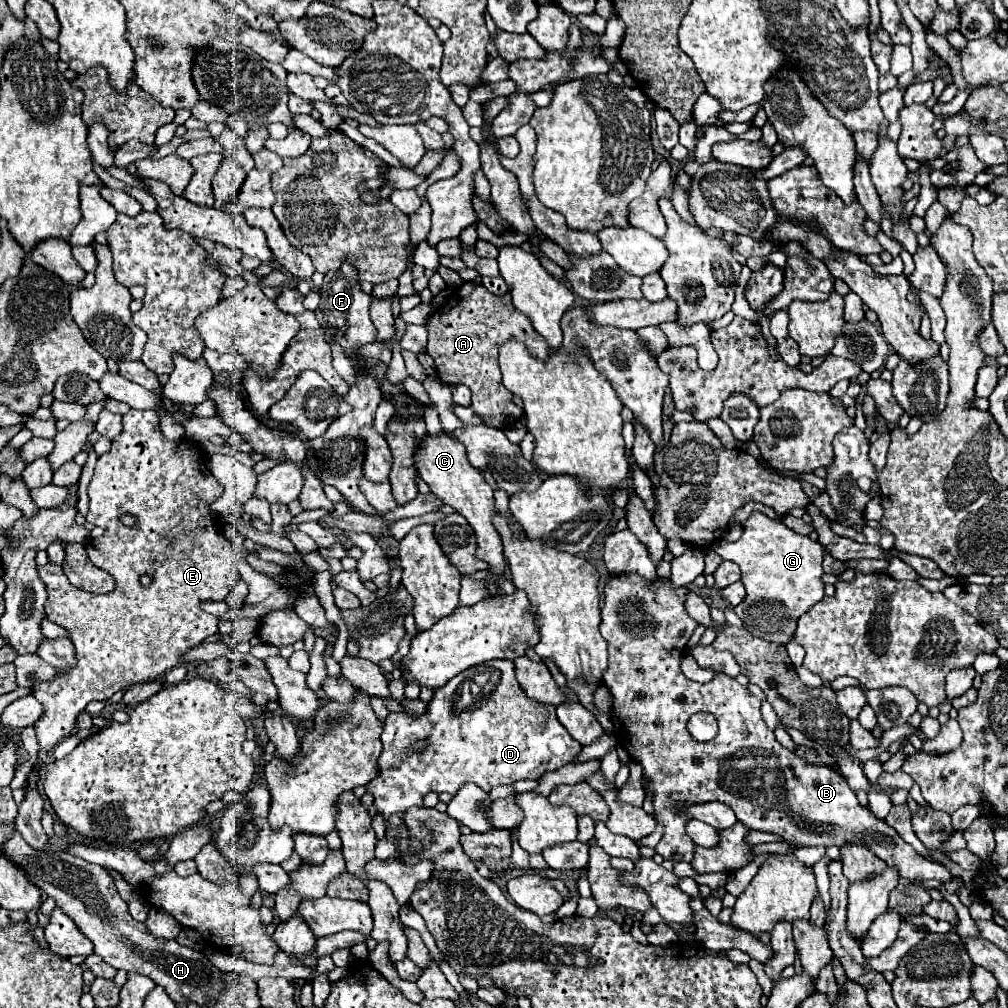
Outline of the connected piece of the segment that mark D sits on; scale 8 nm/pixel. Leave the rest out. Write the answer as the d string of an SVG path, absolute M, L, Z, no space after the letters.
M491 660L451 678L445 686L433 692L425 714L411 716L405 712L391 712L385 720L381 742L383 752L379 760L391 760L391 764L379 766L377 778L371 780L365 790L375 798L373 806L385 820L395 812L421 806L423 796L429 792L449 792L455 796L459 788L469 782L491 792L495 786L511 784L515 780L535 780L545 772L572 762L581 752L581 744L559 724L555 706L539 704L527 698L523 688L519 688L511 660Z

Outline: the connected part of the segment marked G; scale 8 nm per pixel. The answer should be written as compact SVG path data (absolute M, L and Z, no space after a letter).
M755 512L747 518L743 524L743 536L729 544L729 542L717 542L713 550L723 558L723 560L733 560L741 568L741 582L745 584L745 598L743 604L735 606L735 614L741 618L743 628L763 640L775 640L777 644L787 644L793 640L797 620L803 612L807 612L811 606L815 606L823 596L825 596L825 584L821 580L823 576L823 548L819 542L811 540L809 536L801 536L793 530L789 530L783 522L771 520L761 512Z

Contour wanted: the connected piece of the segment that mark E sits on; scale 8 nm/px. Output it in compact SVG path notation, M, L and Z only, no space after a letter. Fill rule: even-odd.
M129 410L125 416L123 416L123 434L119 438L113 440L113 446L107 454L99 456L97 460L97 466L95 466L95 474L93 474L93 480L89 484L89 514L87 514L87 520L95 522L97 526L105 526L105 532L103 536L99 536L97 540L89 540L87 542L87 552L89 552L89 558L91 562L98 568L103 568L107 572L111 572L115 576L115 590L113 592L107 592L107 594L91 594L91 592L85 592L81 588L75 588L67 576L63 574L61 566L59 564L45 564L45 566L37 566L37 574L39 578L45 582L45 588L47 588L47 602L45 602L45 616L65 628L71 636L71 642L75 644L75 652L77 652L77 666L69 672L59 672L57 678L53 682L39 682L33 686L33 696L43 704L43 716L41 720L35 722L35 732L37 732L37 742L39 742L39 752L37 752L37 762L35 766L31 768L31 774L41 768L47 760L47 754L49 750L59 744L63 738L67 738L71 734L71 730L75 728L75 720L79 716L79 712L85 710L85 706L91 702L91 700L107 700L111 698L117 690L125 690L125 688L131 688L133 684L141 684L141 682L153 682L153 680L159 680L161 676L165 676L169 670L173 670L175 666L179 666L179 656L183 656L183 652L187 652L189 648L201 644L207 636L213 636L217 634L217 622L219 618L217 616L211 616L207 612L201 610L201 604L203 602L211 602L211 600L225 600L229 596L229 592L233 590L233 586L237 584L239 580L239 572L235 568L235 552L229 544L229 540L219 532L215 520L209 516L209 504L223 492L223 486L215 480L215 476L209 472L207 468L207 462L205 462L207 454L193 442L171 442L167 440L163 434L161 434L161 428L159 428L159 416L153 412L153 410ZM121 514L133 514L137 518L137 524L133 528L127 528L119 522ZM143 574L151 574L153 576L153 582L149 586L143 586L141 584L141 576Z

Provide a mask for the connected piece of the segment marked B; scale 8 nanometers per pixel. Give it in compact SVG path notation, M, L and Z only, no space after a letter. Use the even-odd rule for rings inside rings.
M629 574L629 576L611 576L609 582L607 582L607 586L605 586L605 606L603 606L603 610L601 610L601 618L603 618L603 620L601 620L599 630L601 630L601 636L603 636L603 638L607 640L607 644L609 644L609 668L607 668L605 674L603 674L603 684L609 688L611 696L613 696L613 712L611 712L613 734L617 734L617 742L619 742L621 746L625 746L625 750L629 752L629 756L631 756L635 762L641 762L641 766L643 766L643 776L649 780L649 788L651 788L653 794L655 794L655 798L653 798L655 818L657 818L659 824L663 826L663 836L661 836L659 844L655 846L655 850L657 850L665 860L671 860L671 862L679 862L679 860L689 862L689 860L693 858L693 846L695 846L695 844L693 844L693 840L687 838L687 832L685 832L685 824L687 824L689 818L687 818L687 816L677 816L677 814L675 814L675 804L679 804L679 806L689 806L689 804L701 804L701 802L719 800L719 802L723 802L723 804L727 804L727 806L735 812L737 820L743 822L743 824L747 824L751 830L763 830L763 832L779 834L785 842L789 842L789 844L793 844L793 846L795 846L795 844L797 844L797 846L831 846L831 844L835 844L835 846L843 848L843 846L847 846L847 844L859 844L859 846L869 848L875 856L879 856L881 860L885 860L887 866L895 868L895 870L899 872L899 876L903 876L903 878L907 878L907 880L911 880L911 882L913 882L913 880L931 880L931 878L937 878L937 880L945 882L945 880L951 878L951 874L947 872L947 868L945 868L943 864L933 862L933 860L927 860L925 856L917 854L917 852L897 834L895 828L891 828L885 820L879 820L869 808L861 806L861 804L857 802L855 792L849 790L847 782L845 782L835 770L831 770L831 768L827 768L827 766L823 766L823 764L805 762L805 760L797 758L791 750L783 748L783 746L775 740L773 730L769 730L769 728L765 726L765 722L761 720L761 712L759 712L761 702L759 702L755 696L751 696L749 690L747 690L745 686L741 686L735 678L729 678L729 676L725 676L725 674L715 674L715 678L713 678L711 682L707 682L707 684L699 684L699 682L693 682L693 680L685 678L683 672L679 670L679 660L681 660L683 654L685 654L685 644L687 644L689 636L691 636L693 630L697 628L697 622L695 622L695 620L685 612L685 608L683 608L687 588L683 588L683 586L681 586L681 588L673 588L673 586L665 584L663 588L659 588L659 590L653 592L653 590L649 588L649 584L651 584L651 582L645 584L645 580L641 580L639 576L633 576L633 574ZM695 712L709 712L709 714L713 714L713 716L717 718L717 722L719 722L719 732L717 732L717 736L715 736L713 740L709 740L709 742L699 742L699 740L695 740L695 738L687 732L687 728L685 728L685 726L687 726L687 718L691 718Z

